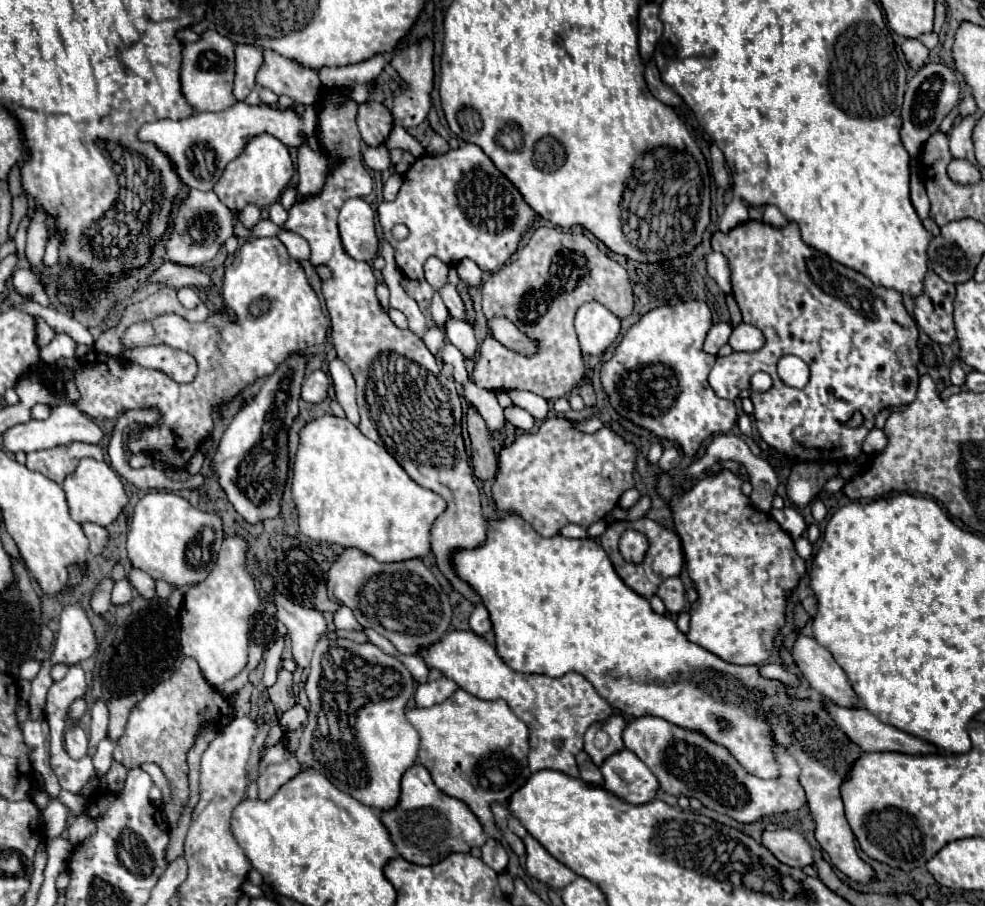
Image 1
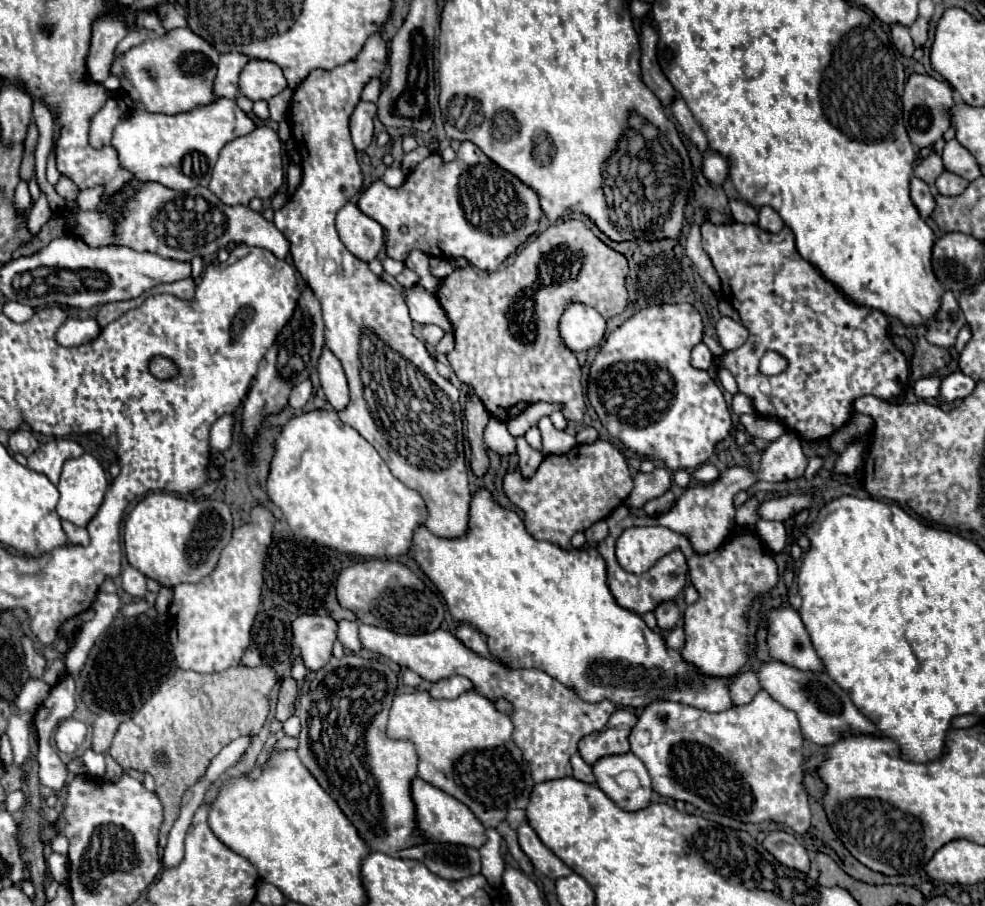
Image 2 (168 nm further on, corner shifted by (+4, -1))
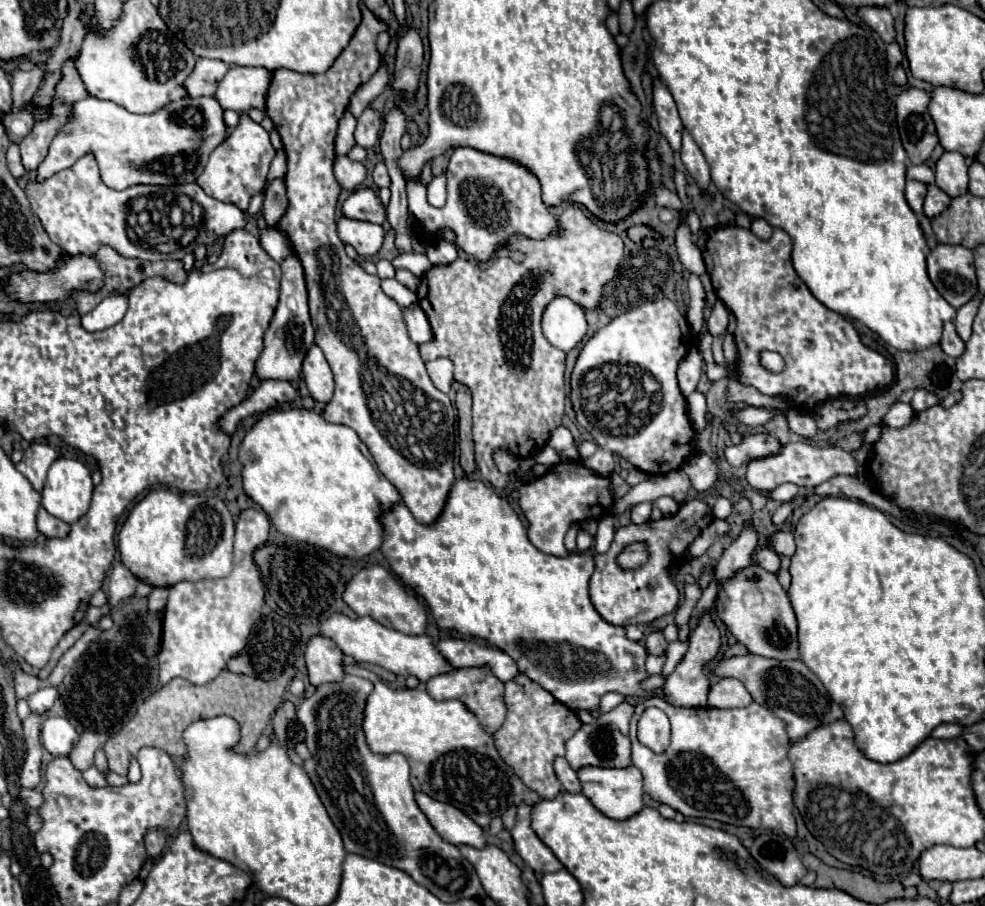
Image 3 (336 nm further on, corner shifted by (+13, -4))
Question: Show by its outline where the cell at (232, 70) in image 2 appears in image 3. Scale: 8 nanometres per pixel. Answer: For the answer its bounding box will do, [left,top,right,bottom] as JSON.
[184,59,228,97]

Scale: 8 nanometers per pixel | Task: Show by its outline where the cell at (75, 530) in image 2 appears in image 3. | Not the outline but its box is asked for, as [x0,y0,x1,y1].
[36,507,70,537]

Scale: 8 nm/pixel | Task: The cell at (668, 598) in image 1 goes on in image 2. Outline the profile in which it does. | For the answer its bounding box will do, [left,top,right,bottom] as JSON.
[655,600,681,630]

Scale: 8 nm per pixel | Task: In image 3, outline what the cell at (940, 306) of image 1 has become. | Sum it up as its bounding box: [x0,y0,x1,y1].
[940,323,964,359]

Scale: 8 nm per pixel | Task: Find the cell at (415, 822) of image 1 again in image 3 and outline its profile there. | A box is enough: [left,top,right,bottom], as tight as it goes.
[416,793,486,849]

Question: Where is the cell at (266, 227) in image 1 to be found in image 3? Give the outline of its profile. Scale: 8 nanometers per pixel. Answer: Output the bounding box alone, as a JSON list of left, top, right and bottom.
[266,5,456,525]

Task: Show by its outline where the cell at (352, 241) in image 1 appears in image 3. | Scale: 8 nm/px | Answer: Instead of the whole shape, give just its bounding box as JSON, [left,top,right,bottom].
[338,217,384,257]

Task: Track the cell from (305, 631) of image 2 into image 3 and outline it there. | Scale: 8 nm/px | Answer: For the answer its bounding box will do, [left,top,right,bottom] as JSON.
[304,635,346,685]

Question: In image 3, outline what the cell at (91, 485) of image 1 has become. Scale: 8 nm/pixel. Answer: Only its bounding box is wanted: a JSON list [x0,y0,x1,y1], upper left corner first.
[42,457,92,523]

